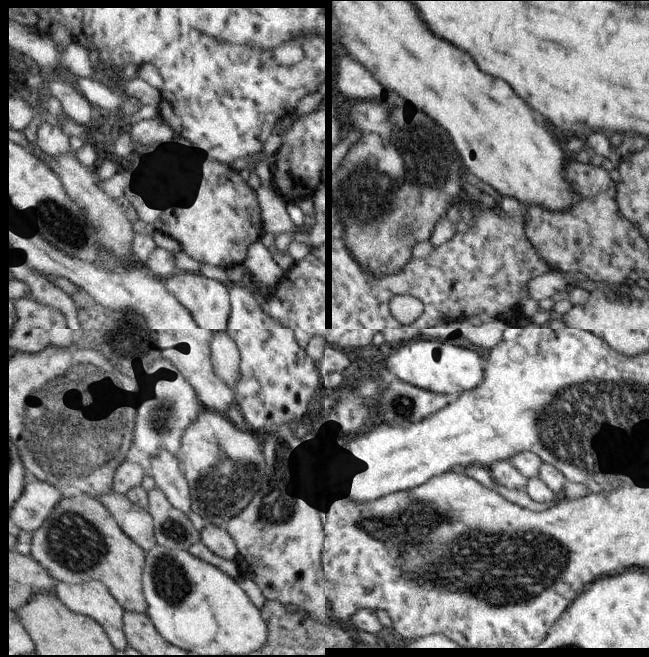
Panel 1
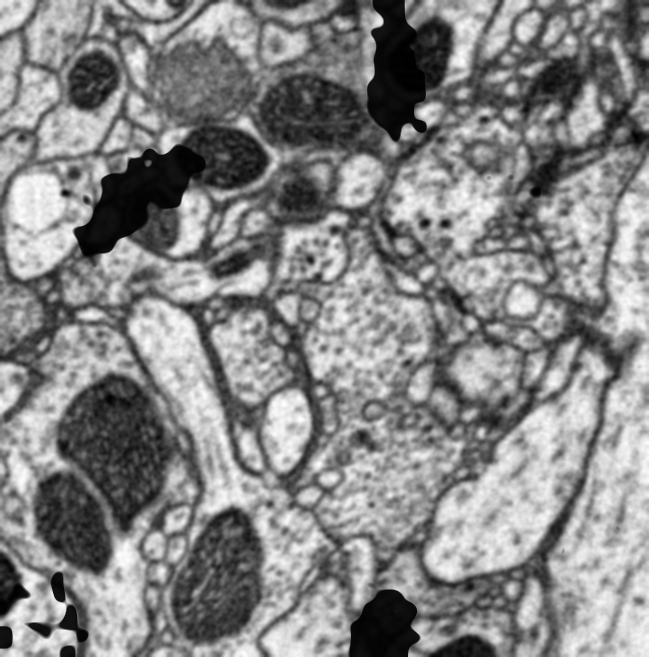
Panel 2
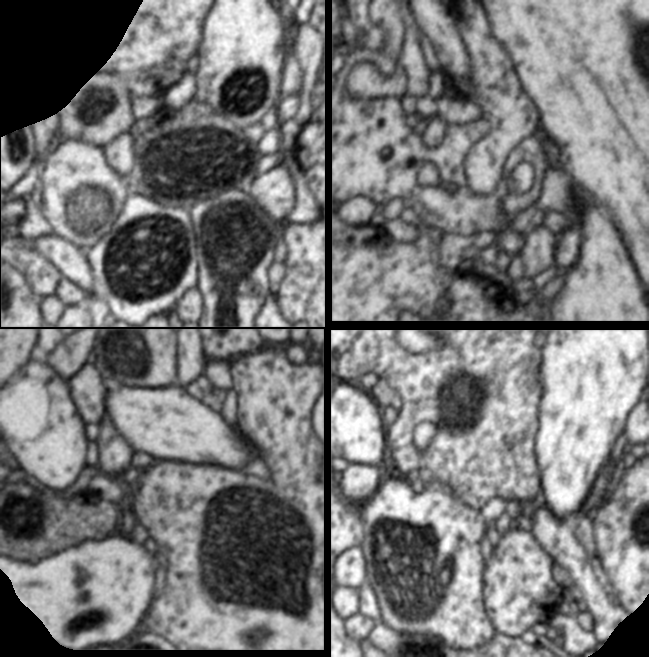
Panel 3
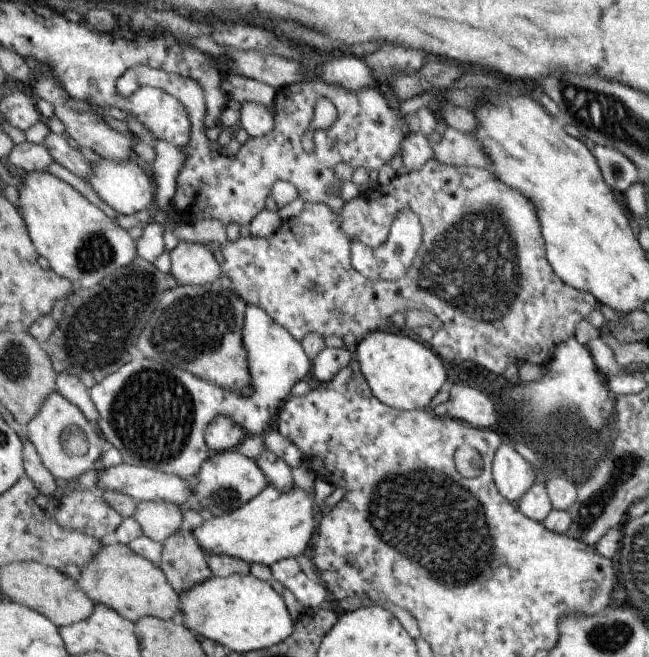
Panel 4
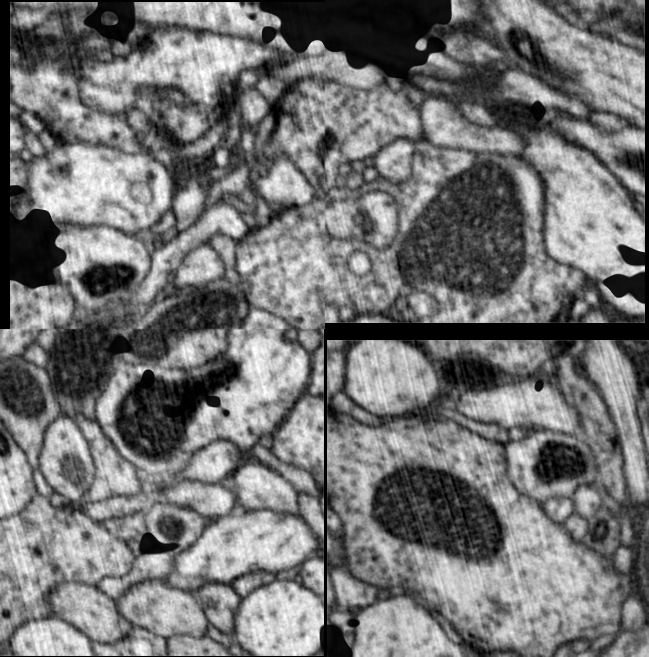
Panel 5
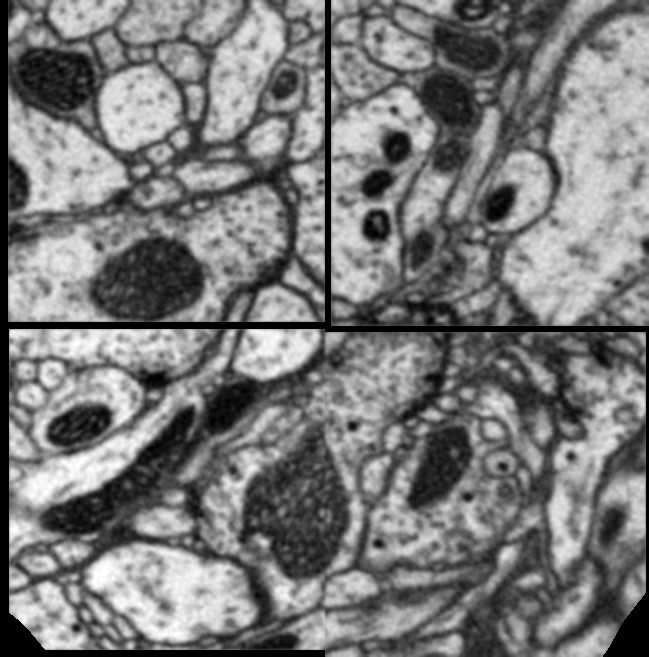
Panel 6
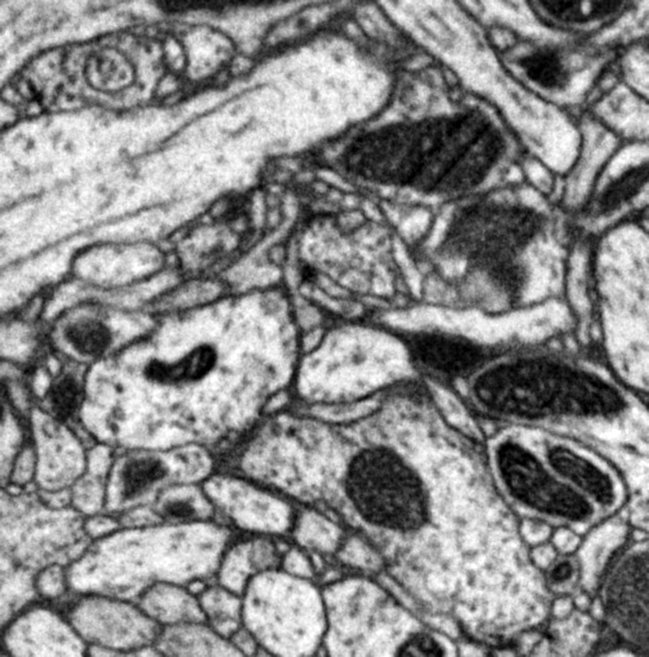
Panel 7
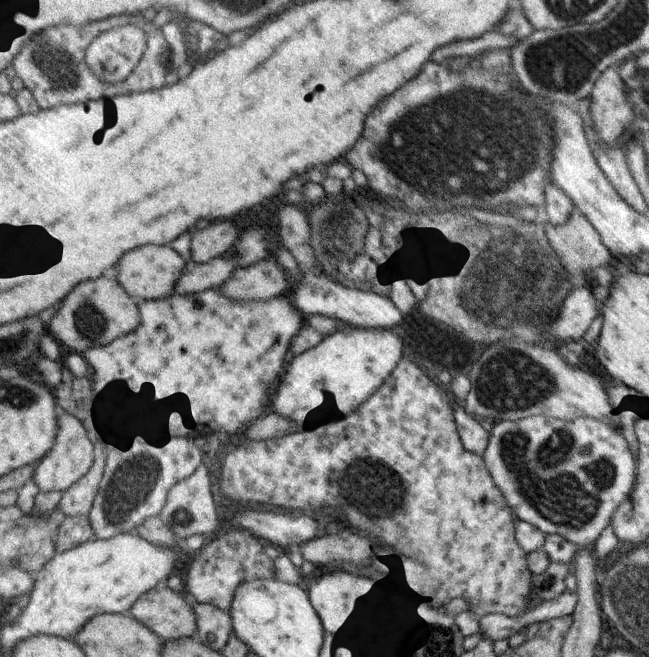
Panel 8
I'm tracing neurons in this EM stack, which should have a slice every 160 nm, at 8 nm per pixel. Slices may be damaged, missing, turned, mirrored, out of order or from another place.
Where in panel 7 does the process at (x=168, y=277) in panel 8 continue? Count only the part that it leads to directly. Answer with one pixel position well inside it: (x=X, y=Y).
(x=111, y=267)

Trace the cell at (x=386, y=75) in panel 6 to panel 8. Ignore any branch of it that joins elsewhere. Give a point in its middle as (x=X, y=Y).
(x=79, y=500)

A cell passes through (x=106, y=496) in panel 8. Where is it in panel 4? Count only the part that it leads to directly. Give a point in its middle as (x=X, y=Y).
(x=225, y=434)

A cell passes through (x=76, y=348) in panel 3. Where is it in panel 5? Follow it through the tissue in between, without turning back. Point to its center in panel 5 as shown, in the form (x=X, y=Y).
(x=220, y=601)

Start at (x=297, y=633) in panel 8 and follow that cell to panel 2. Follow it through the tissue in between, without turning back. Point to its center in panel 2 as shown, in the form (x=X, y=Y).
(x=46, y=213)

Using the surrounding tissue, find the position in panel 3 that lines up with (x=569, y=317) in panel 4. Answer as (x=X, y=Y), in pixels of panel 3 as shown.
(x=499, y=504)

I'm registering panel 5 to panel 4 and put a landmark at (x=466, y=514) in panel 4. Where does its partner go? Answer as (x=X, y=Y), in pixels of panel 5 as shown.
(x=485, y=513)

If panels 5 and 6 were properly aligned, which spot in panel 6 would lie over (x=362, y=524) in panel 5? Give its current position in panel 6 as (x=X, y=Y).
(x=172, y=225)

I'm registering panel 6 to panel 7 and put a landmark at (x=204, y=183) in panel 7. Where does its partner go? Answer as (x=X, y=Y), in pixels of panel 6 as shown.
(x=518, y=314)

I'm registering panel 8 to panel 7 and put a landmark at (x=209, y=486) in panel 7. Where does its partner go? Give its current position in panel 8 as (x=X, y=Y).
(x=198, y=490)

